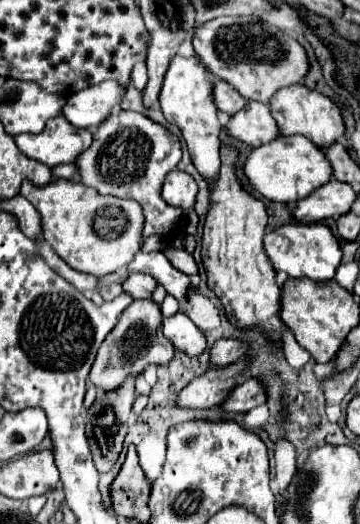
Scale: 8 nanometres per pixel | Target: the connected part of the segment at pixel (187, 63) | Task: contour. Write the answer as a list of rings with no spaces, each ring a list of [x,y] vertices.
[[[175,55],[169,63],[159,93],[159,103],[165,119],[181,129],[193,165],[205,177],[205,181],[211,183],[219,173],[219,133],[221,133],[221,123],[217,121],[217,109],[213,105],[213,75],[207,69],[203,69],[195,57]]]

